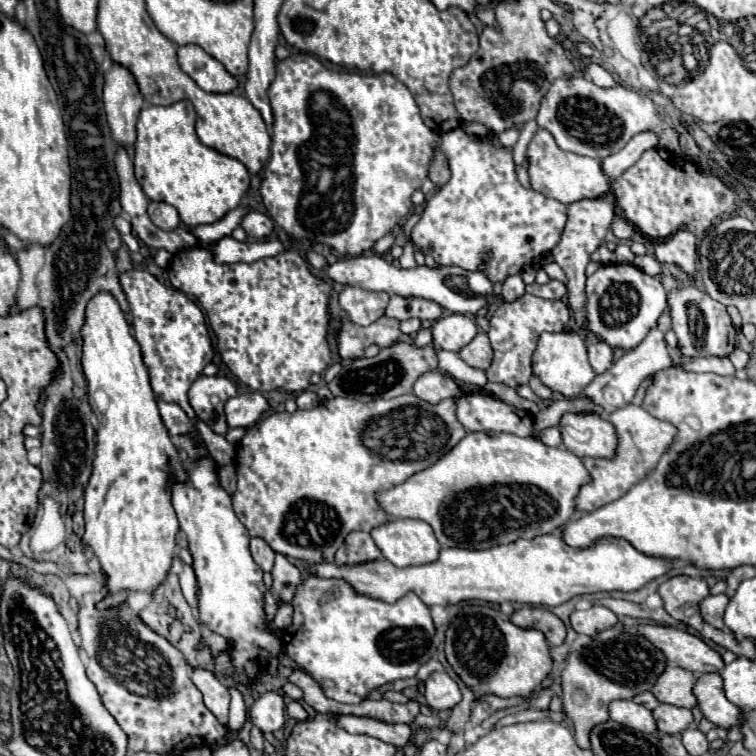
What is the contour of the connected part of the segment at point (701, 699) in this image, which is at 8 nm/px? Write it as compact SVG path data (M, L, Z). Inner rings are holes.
M706 673L696 679L694 697L702 715L718 727L736 727L742 723L742 713L724 697L722 677L718 673Z

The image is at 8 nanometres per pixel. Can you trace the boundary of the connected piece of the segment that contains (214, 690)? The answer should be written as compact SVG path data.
M194 669L192 681L204 695L204 705L216 715L216 719L222 725L226 725L228 723L230 691L216 679L216 675L212 671L206 671L206 669Z

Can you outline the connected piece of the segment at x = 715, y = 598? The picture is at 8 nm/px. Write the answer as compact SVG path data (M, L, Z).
M708 595L704 601L700 601L700 613L702 613L704 621L710 623L712 627L724 629L722 615L724 615L726 605L728 605L728 597L726 595Z

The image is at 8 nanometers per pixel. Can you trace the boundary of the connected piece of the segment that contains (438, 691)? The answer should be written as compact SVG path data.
M432 673L426 679L426 703L434 709L452 709L460 701L458 683L448 677L448 673Z

